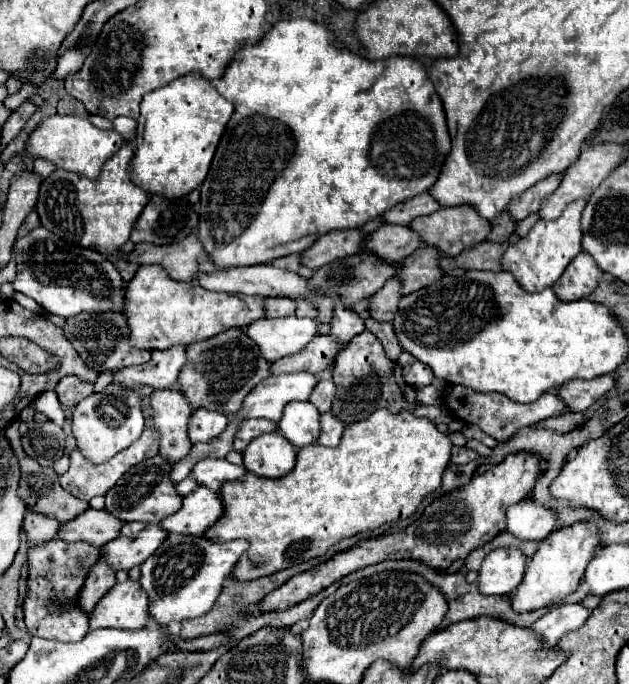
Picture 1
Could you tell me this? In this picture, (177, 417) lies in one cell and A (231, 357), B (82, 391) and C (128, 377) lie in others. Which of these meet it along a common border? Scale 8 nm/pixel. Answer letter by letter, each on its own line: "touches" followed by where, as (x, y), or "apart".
A: touches (186, 397)
B: apart
C: touches (166, 388)

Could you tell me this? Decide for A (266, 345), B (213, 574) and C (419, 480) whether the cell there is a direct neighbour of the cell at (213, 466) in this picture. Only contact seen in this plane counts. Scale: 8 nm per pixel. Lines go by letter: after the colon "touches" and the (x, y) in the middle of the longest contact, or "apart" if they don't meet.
A: apart
B: apart
C: touches (233, 481)

